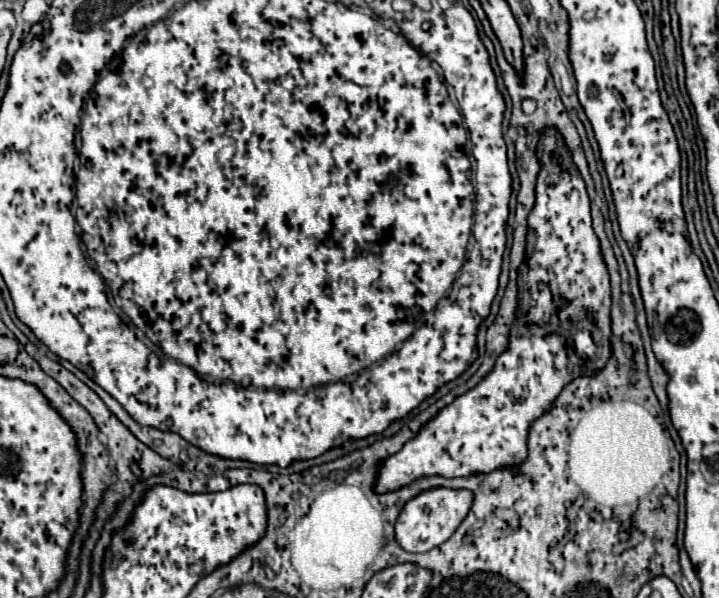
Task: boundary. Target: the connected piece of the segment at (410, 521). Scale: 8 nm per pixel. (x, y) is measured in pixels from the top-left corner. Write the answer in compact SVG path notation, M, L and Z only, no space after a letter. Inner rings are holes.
M433 488L417 494L411 498L397 522L395 522L395 540L397 544L407 552L427 552L445 540L453 536L453 532L459 528L459 524L465 520L473 504L473 492L471 490L451 490L451 488Z

